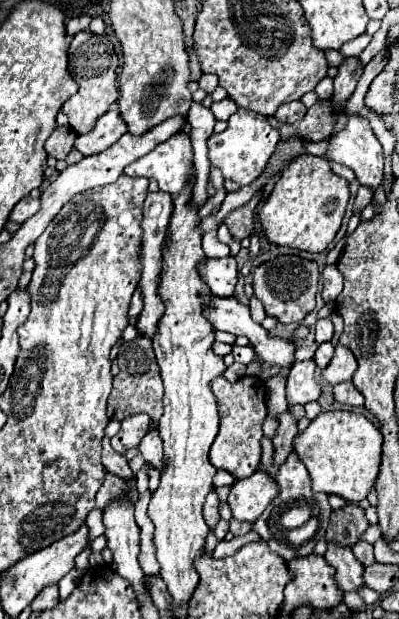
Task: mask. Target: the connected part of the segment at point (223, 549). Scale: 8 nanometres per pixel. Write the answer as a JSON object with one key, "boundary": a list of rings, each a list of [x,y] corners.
{"boundary":[[[251,531],[243,536],[234,537],[230,541],[222,540],[216,545],[213,551],[213,557],[219,559],[234,555],[244,544],[258,541],[259,539],[260,536],[254,531]]]}

